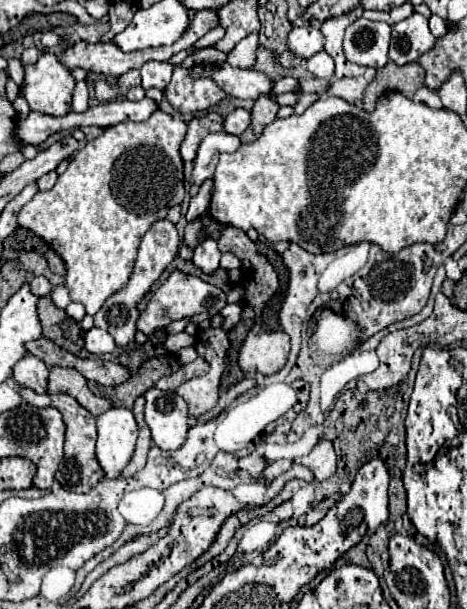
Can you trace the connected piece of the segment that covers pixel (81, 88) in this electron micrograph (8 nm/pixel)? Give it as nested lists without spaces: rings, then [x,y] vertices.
[[[78,81],[74,89],[74,97],[72,97],[72,111],[84,113],[86,109],[88,109],[88,87],[84,81]]]

